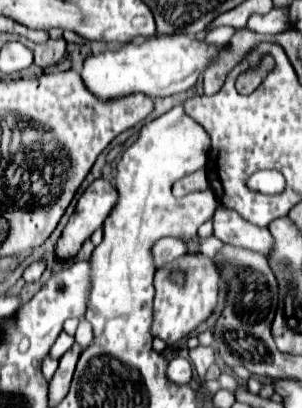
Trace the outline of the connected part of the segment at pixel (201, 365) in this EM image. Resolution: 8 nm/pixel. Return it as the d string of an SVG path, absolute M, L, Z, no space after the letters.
M196 347L196 349L190 349L190 359L194 363L194 369L198 371L198 377L200 381L204 381L204 375L206 375L206 369L214 363L216 359L216 351L212 347Z

